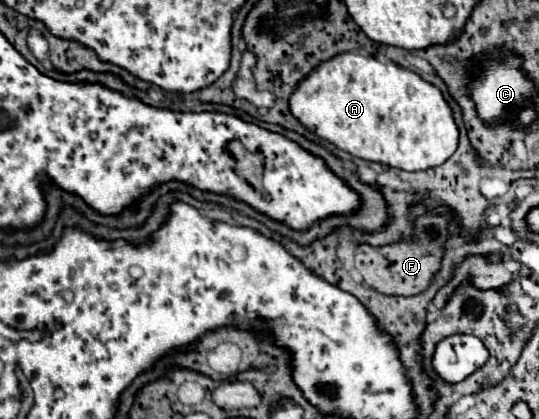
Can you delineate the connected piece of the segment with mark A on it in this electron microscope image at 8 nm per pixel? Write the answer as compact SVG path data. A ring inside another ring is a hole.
M352 52L338 54L316 66L310 74L300 80L296 92L290 96L290 112L296 116L304 128L314 132L316 136L328 140L336 148L350 152L362 160L380 162L398 170L428 170L444 164L458 146L458 128L452 118L450 106L444 102L442 92L432 84L424 84L418 74L398 66L398 64L382 64L372 56L360 56Z

